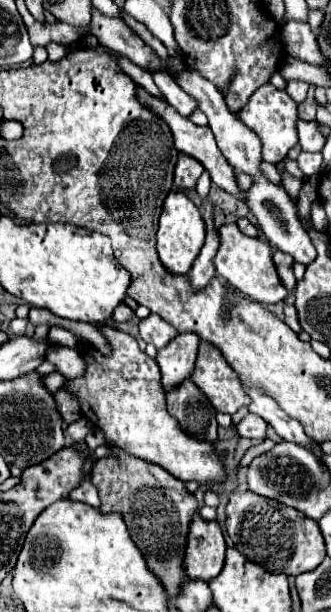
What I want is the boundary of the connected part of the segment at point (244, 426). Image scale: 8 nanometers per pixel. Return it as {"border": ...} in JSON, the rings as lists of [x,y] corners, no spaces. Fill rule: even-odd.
{"border":[[[247,414],[239,424],[237,424],[237,432],[243,438],[257,438],[257,440],[265,440],[267,436],[267,422],[263,418],[257,418],[255,414]]]}

